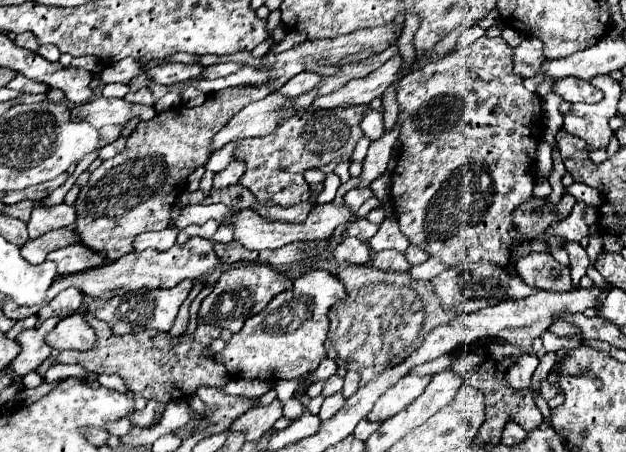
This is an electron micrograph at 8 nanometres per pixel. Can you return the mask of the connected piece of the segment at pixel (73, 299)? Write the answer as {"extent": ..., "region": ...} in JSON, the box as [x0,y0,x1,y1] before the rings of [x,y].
{"extent":[38,287,84,323],"region":[[[76,287],[64,289],[64,291],[58,293],[46,307],[42,307],[42,309],[38,311],[38,323],[46,321],[48,317],[54,317],[54,315],[58,315],[58,317],[68,317],[68,315],[72,315],[74,311],[80,309],[82,299],[84,299],[84,295],[82,295],[80,289],[76,289]]]}

